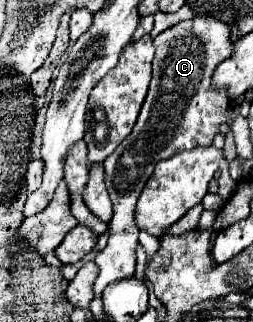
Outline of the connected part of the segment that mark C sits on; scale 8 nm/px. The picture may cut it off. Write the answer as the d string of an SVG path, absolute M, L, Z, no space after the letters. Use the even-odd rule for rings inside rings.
M195 16L163 30L153 40L157 52L153 58L153 80L149 94L139 112L133 132L119 144L119 148L103 162L105 184L113 202L113 220L109 222L109 242L103 252L95 256L95 264L101 268L95 280L95 296L101 296L111 282L131 278L135 274L135 248L139 244L139 228L135 224L135 204L145 188L155 164L177 152L197 146L211 146L219 134L219 126L227 122L227 110L231 98L225 88L213 86L215 68L233 56L231 28L209 16Z

